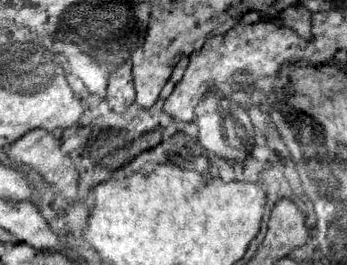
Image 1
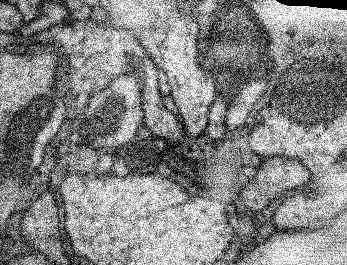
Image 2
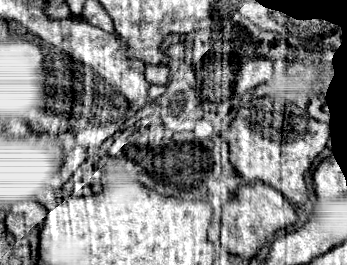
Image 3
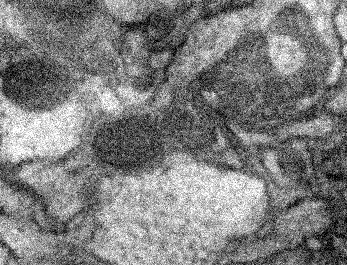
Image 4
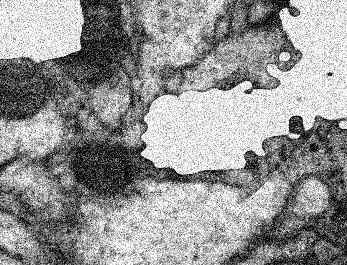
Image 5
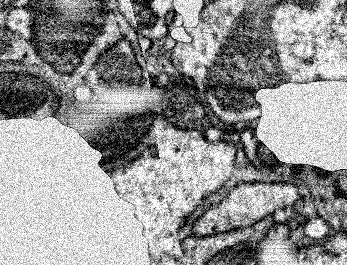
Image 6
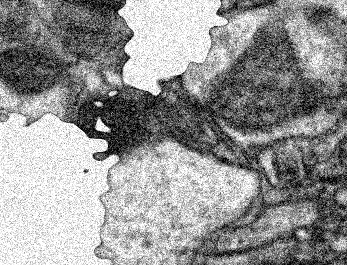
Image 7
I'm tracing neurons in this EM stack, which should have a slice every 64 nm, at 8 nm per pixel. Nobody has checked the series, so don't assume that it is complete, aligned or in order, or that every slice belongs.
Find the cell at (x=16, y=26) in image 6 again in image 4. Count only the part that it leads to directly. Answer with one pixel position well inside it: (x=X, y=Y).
(x=15, y=22)

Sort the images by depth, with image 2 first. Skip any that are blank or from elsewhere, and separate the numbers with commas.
2, 1, 5, 3, 4, 7, 6

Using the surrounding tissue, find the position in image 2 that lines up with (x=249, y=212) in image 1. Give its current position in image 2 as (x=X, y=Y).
(x=77, y=205)

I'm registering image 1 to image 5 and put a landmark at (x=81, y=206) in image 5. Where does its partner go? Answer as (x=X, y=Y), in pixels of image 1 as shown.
(x=82, y=183)

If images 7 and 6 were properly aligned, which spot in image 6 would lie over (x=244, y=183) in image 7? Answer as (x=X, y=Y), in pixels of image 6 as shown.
(x=222, y=160)

